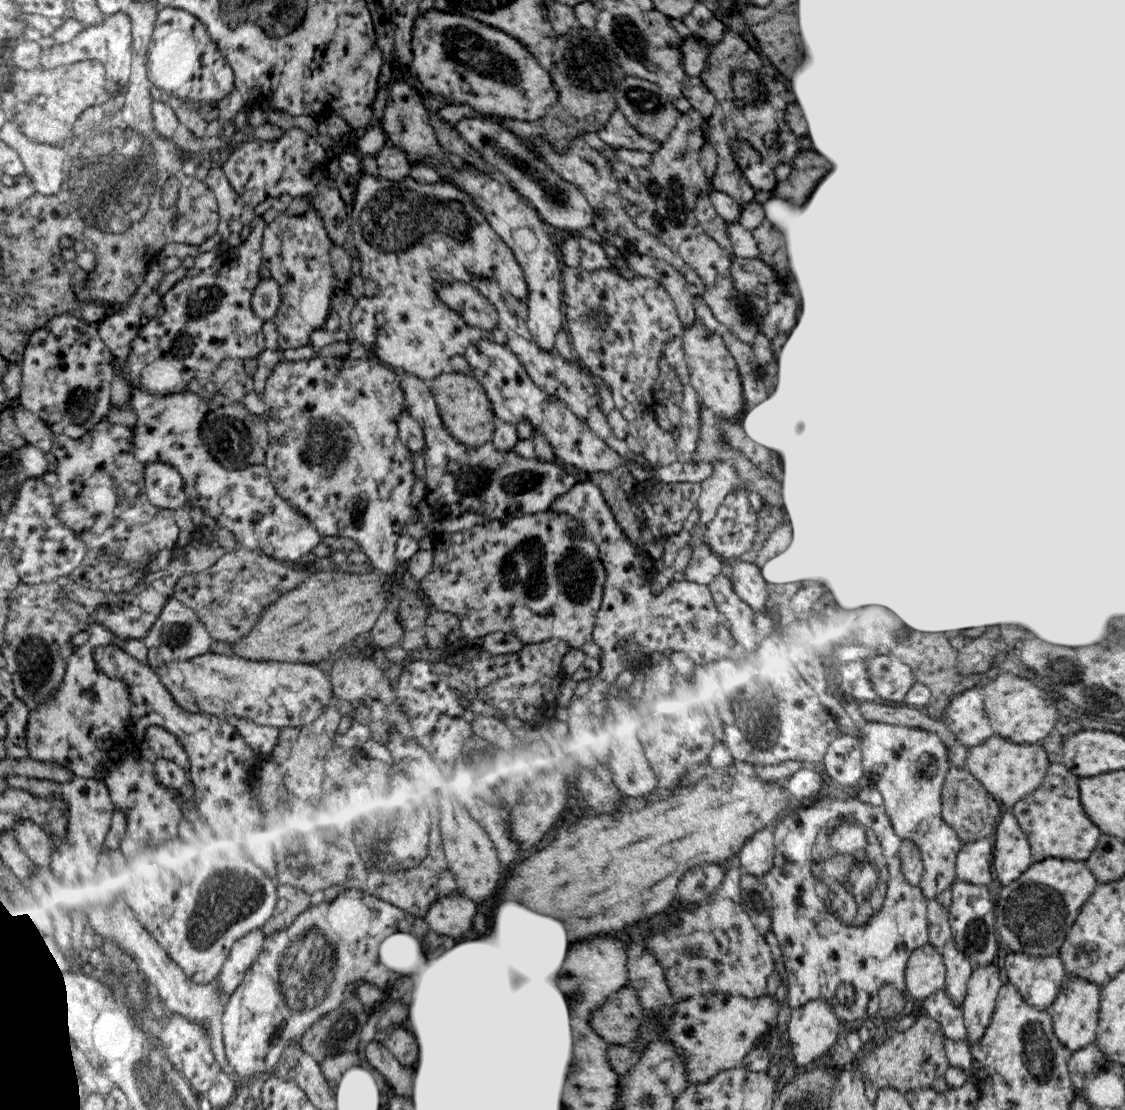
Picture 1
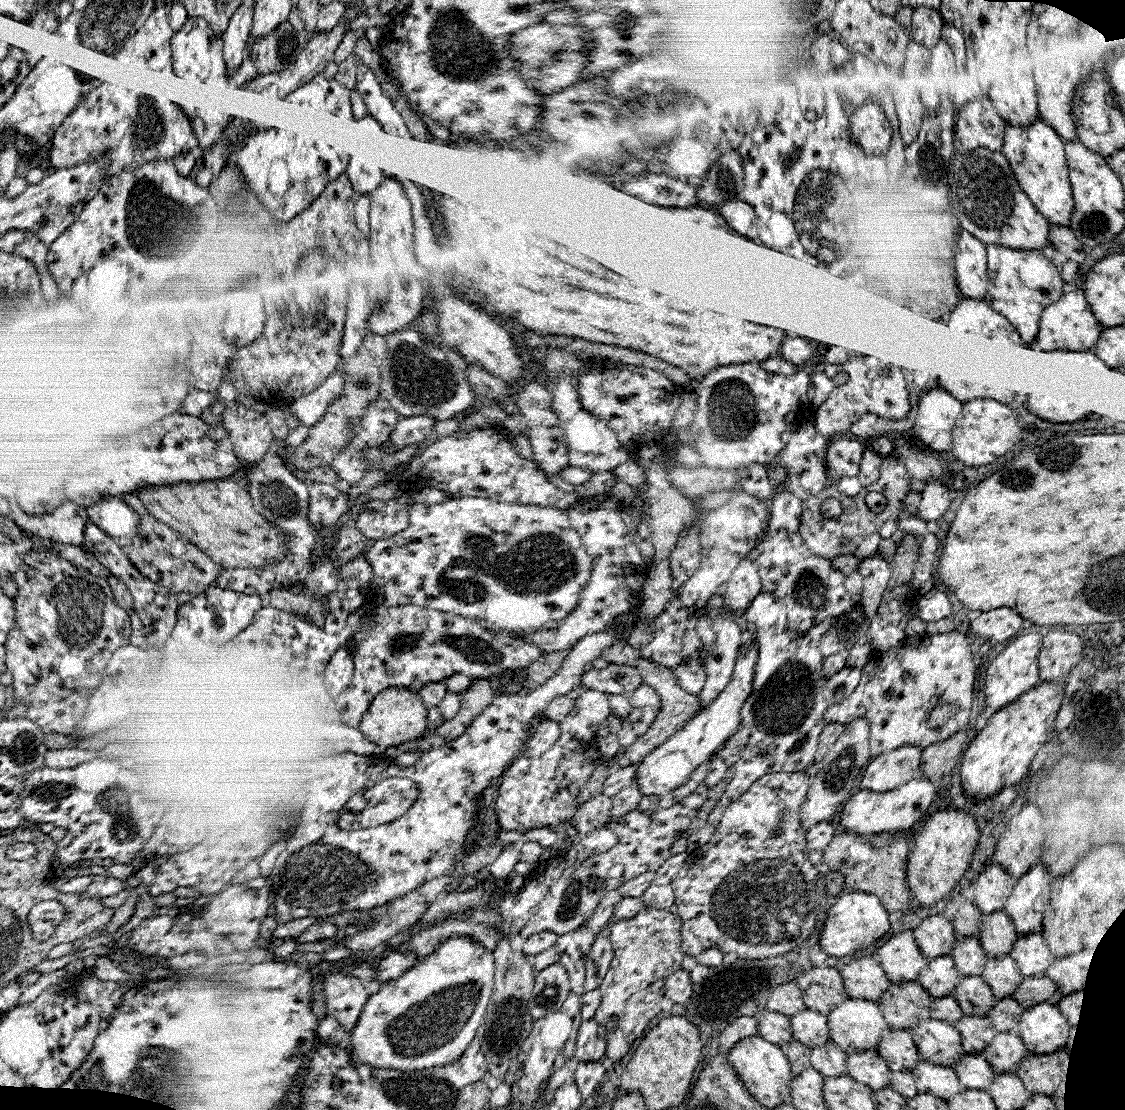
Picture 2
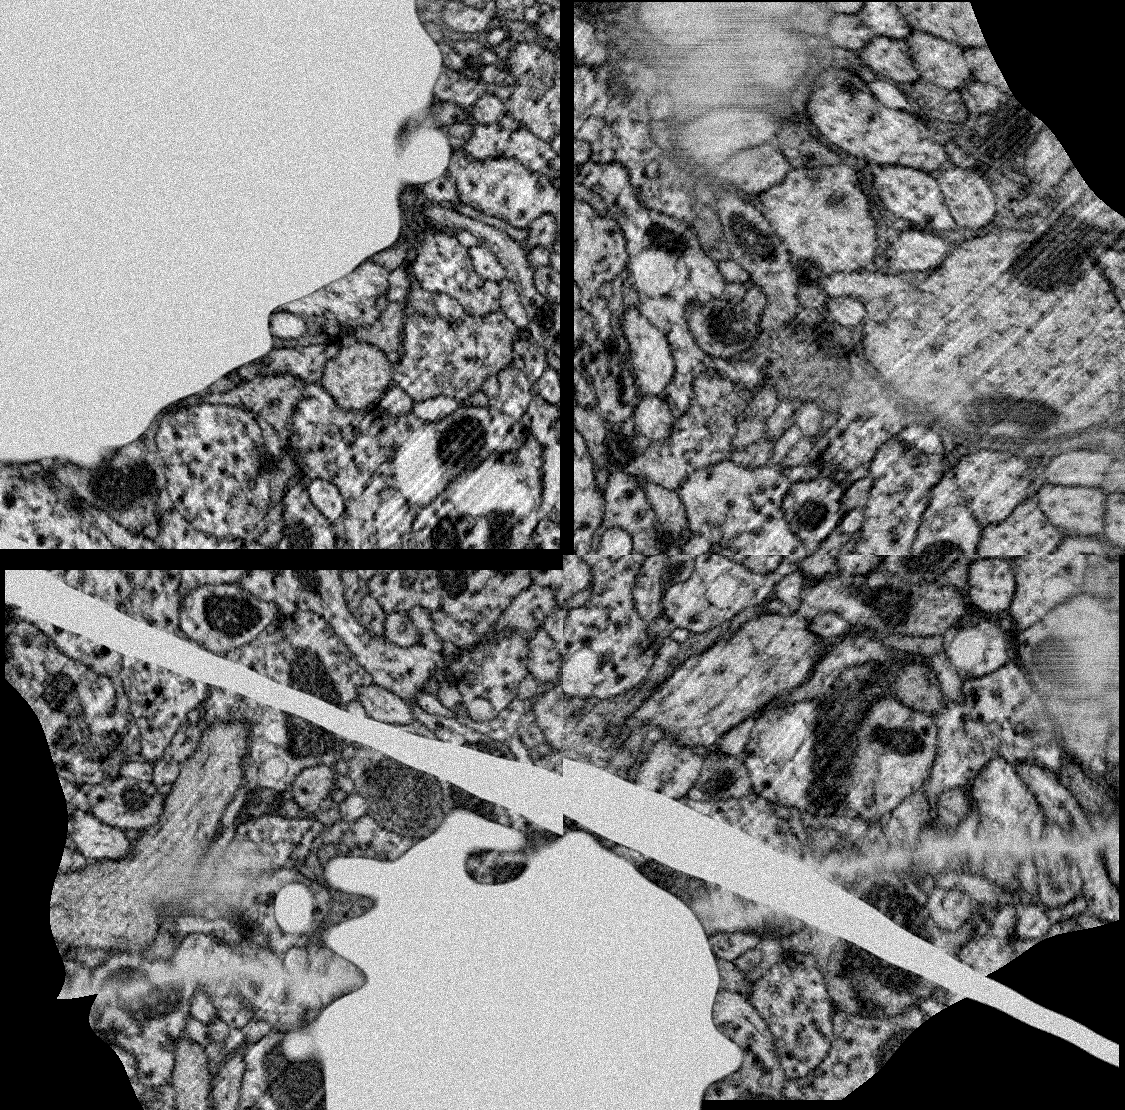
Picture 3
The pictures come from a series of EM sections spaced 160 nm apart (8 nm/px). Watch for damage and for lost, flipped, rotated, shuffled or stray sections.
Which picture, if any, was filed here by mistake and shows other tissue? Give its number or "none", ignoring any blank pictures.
none

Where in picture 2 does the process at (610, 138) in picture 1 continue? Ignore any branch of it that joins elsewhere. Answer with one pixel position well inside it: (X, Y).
(574, 947)

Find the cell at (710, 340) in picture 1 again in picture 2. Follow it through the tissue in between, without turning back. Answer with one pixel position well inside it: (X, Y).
(664, 772)

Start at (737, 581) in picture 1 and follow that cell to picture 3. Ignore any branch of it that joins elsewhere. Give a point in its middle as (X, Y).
(651, 417)

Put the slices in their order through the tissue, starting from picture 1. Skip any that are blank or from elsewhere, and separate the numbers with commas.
1, 2, 3

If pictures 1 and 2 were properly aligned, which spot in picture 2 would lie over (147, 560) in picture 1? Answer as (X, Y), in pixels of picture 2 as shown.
(104, 602)

